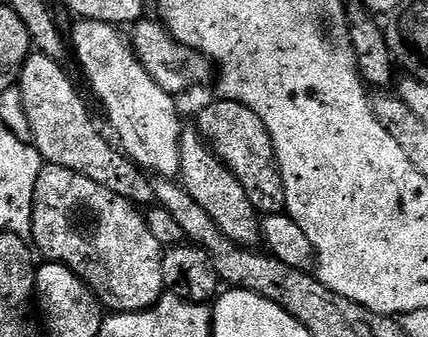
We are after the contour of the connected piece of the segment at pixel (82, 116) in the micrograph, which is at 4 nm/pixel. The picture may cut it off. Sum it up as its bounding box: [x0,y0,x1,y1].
[17,54,155,206]

